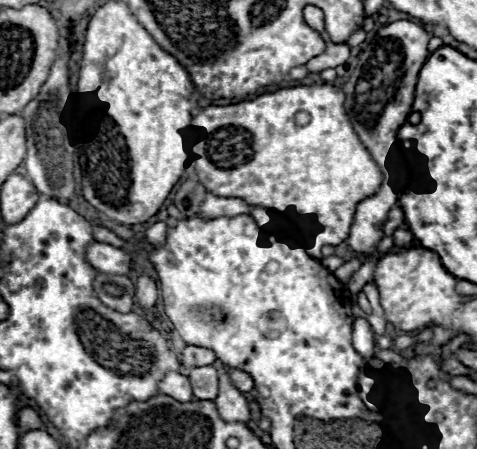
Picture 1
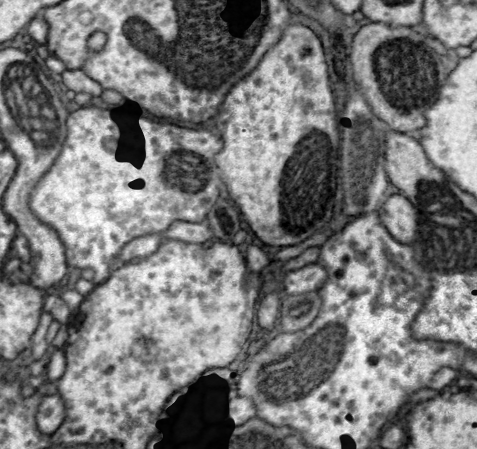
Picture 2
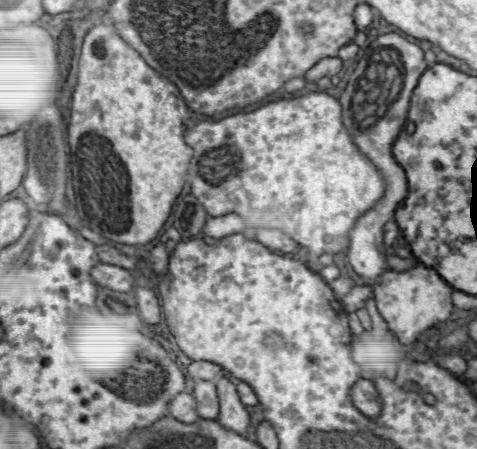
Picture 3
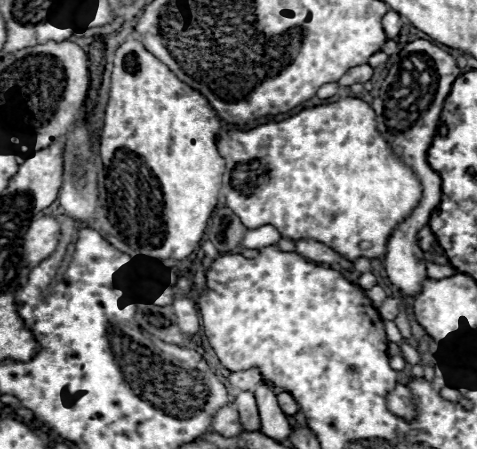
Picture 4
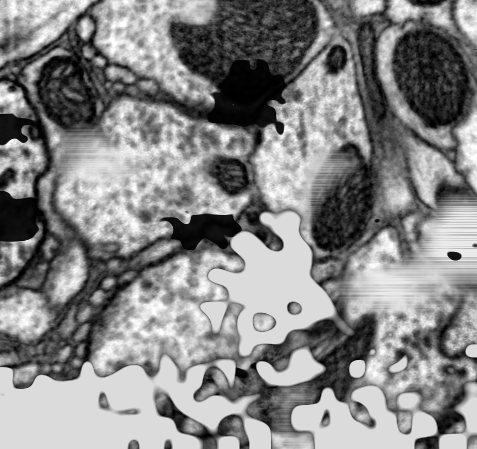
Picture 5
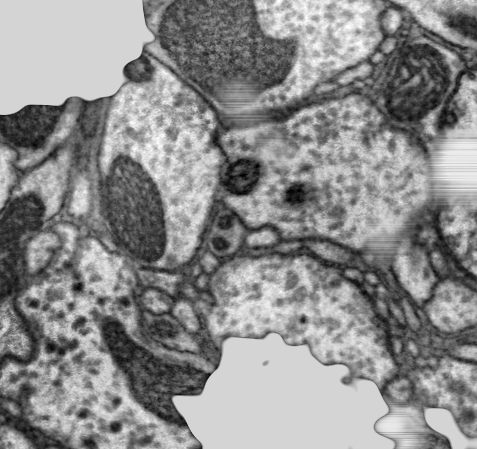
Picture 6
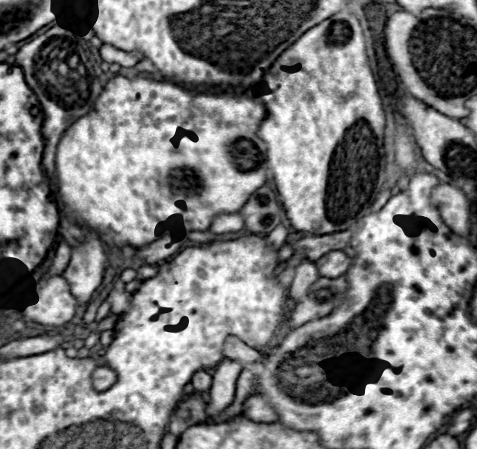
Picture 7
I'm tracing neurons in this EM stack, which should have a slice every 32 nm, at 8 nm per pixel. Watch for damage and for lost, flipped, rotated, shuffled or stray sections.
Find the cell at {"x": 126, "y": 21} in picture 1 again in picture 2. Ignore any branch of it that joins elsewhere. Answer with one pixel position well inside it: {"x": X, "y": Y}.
{"x": 277, "y": 129}

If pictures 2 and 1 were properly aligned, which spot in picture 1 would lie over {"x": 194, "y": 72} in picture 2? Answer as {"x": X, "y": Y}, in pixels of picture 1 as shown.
{"x": 217, "y": 49}

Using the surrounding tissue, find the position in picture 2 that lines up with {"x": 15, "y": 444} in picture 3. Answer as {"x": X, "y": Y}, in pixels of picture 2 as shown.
{"x": 406, "y": 441}

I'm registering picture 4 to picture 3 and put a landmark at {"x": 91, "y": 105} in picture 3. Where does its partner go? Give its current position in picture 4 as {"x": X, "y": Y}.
{"x": 123, "y": 119}

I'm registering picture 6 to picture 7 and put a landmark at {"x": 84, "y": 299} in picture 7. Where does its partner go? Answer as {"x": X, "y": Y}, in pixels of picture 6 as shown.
{"x": 419, "y": 304}

